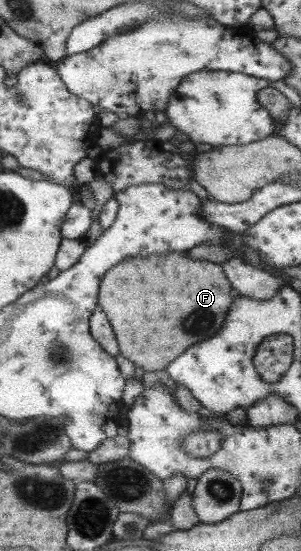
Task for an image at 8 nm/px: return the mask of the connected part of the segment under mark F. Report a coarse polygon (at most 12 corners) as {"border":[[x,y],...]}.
{"border":[[126,258],[97,304],[122,356],[165,370],[223,327],[222,264]]}

